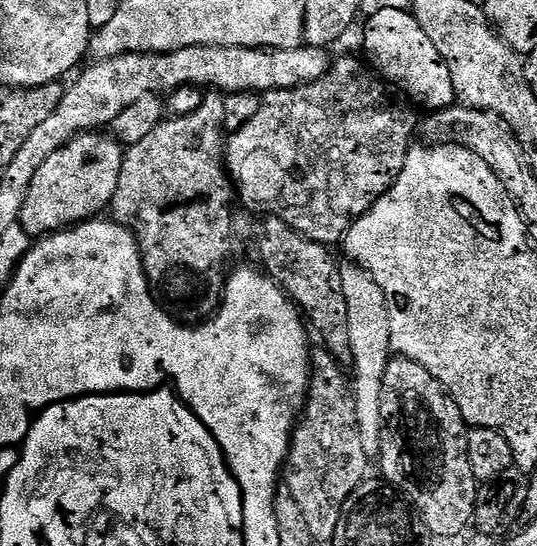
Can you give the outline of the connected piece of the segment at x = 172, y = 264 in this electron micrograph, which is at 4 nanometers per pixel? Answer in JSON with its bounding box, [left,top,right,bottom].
[109,92,232,319]

